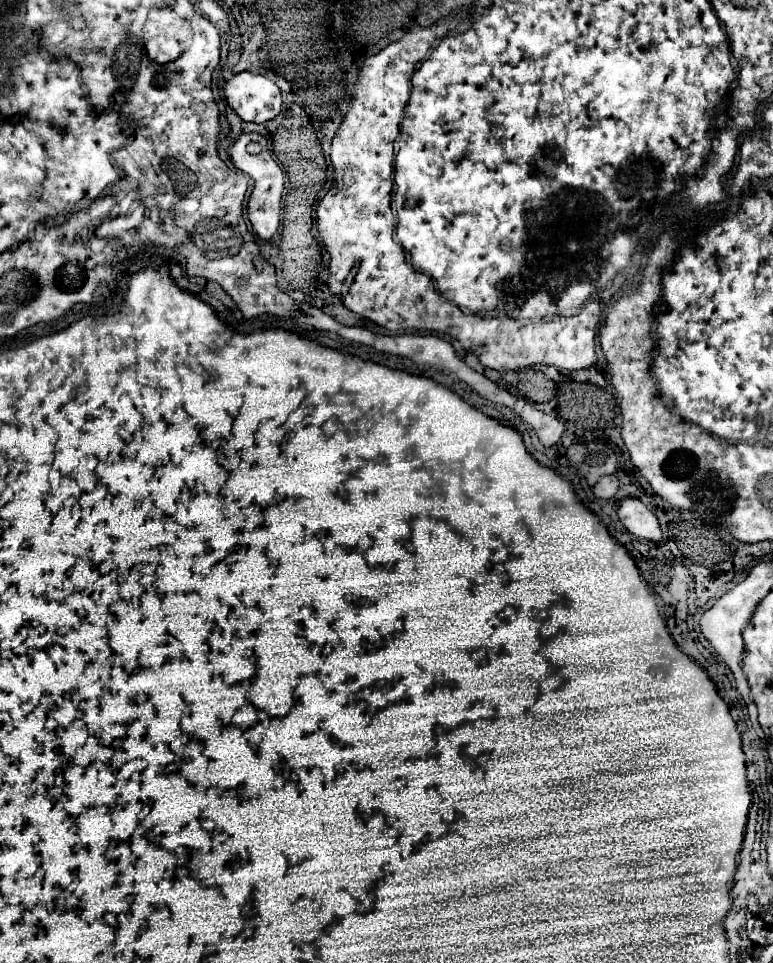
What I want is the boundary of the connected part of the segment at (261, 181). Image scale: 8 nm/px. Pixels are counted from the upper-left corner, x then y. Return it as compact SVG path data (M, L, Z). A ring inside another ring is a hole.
M242 133L230 147L230 159L238 169L246 171L254 179L254 191L248 201L248 219L260 239L270 239L278 231L278 223L280 223L280 199L282 199L282 189L284 189L282 169L272 159L268 151L268 141L258 133ZM248 149L262 149L262 151L250 153Z

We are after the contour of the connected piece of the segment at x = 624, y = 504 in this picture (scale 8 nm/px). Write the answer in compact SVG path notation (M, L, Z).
M622 499L618 507L618 517L632 535L648 541L660 541L662 531L658 519L640 499Z

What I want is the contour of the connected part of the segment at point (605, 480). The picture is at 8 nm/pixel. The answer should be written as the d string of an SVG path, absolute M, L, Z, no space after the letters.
M602 475L598 479L598 483L592 487L594 495L600 497L600 499L612 499L618 491L618 479L616 475Z

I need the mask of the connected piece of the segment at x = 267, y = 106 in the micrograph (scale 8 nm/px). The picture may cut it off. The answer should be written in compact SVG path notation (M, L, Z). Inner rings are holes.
M242 71L226 81L224 97L244 121L266 123L282 111L282 95L276 83L250 71Z

